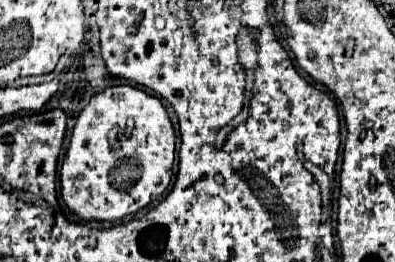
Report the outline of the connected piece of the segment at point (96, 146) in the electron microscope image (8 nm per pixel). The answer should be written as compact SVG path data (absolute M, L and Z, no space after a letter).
M111 86L95 94L77 118L61 166L61 196L69 210L83 220L119 222L137 214L167 190L173 160L175 130L167 112L163 112L163 102L135 86Z

